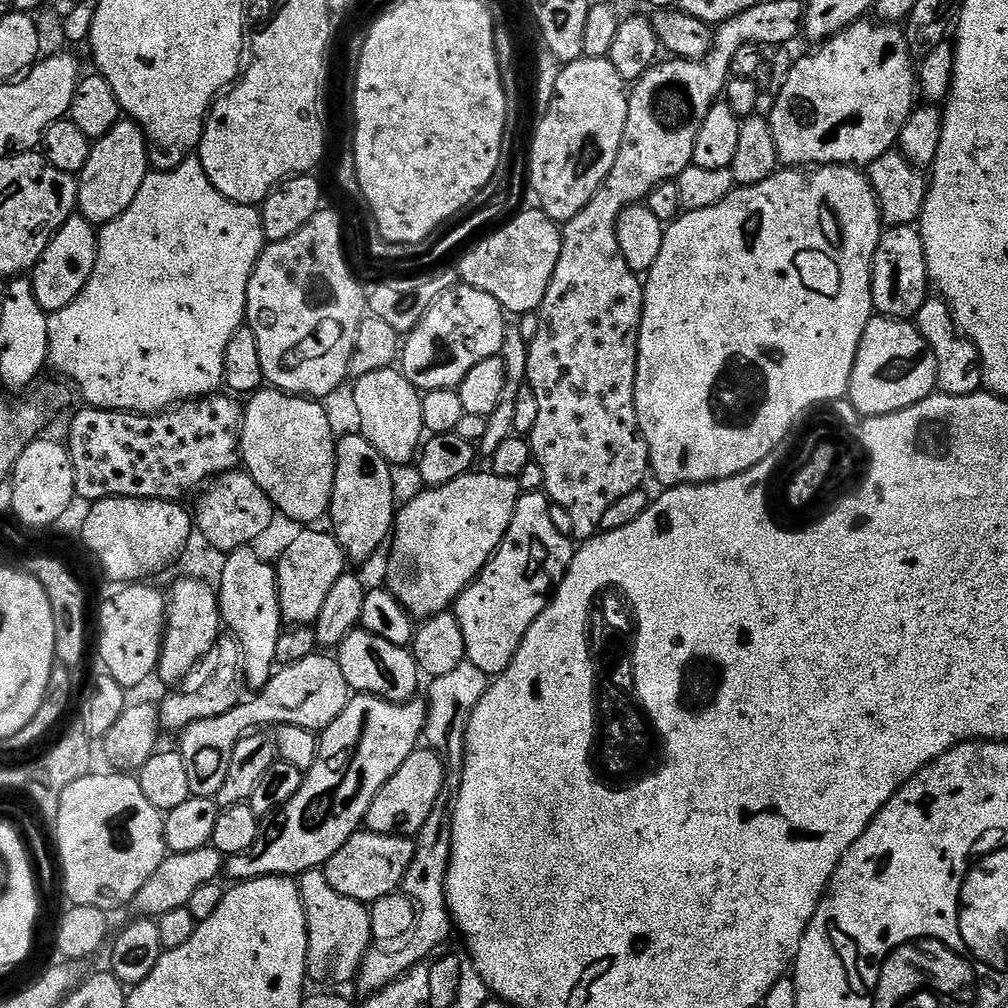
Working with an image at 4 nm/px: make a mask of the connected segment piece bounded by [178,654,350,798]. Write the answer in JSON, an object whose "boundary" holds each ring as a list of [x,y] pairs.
{"boundary":[[[313,654],[285,663],[279,670],[273,671],[268,685],[259,689],[253,696],[256,696],[253,700],[245,699],[234,705],[226,714],[194,722],[179,733],[178,751],[186,762],[186,774],[190,777],[193,796],[215,798],[226,778],[230,754],[234,754],[234,746],[242,737],[249,735],[253,730],[267,729],[264,728],[267,724],[298,726],[319,733],[330,726],[346,709],[350,689],[346,674],[342,674],[342,666],[338,662],[333,663],[331,668],[330,665],[324,664],[319,654]]]}

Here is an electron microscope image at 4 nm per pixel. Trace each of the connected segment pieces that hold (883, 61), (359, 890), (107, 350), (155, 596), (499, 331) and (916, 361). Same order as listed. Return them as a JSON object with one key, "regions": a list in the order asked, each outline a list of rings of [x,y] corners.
{"regions":[[[[858,19],[837,34],[817,43],[812,48],[813,52],[806,53],[789,70],[772,104],[772,113],[766,116],[774,146],[785,165],[867,166],[897,147],[902,126],[918,98],[914,56],[908,51],[903,27],[870,19]]],[[[361,830],[353,834],[351,838],[324,864],[322,871],[326,874],[326,882],[338,890],[346,898],[354,898],[360,904],[371,906],[376,900],[386,898],[395,893],[403,885],[406,870],[410,868],[410,861],[414,858],[416,841],[410,836],[387,836],[386,834],[374,834],[367,830]]],[[[193,154],[176,168],[149,171],[138,190],[138,198],[118,218],[103,225],[98,232],[97,261],[85,288],[65,309],[51,313],[48,318],[48,358],[51,367],[61,372],[65,381],[74,385],[75,391],[93,408],[108,408],[112,412],[142,412],[155,414],[181,402],[198,400],[221,391],[224,382],[224,355],[230,338],[245,327],[248,314],[248,287],[254,274],[254,266],[263,254],[266,241],[260,217],[260,208],[251,204],[239,204],[225,196],[210,182],[199,155]]],[[[133,583],[119,590],[100,608],[100,633],[95,633],[94,648],[100,651],[103,671],[126,690],[132,690],[157,675],[160,650],[166,627],[166,596],[151,588],[151,583]]],[[[457,283],[455,288],[443,292],[430,306],[430,310],[426,310],[418,326],[414,326],[414,330],[403,337],[398,367],[421,393],[447,388],[459,389],[462,378],[466,378],[466,374],[470,374],[470,370],[474,370],[478,362],[486,362],[486,358],[499,356],[506,327],[504,319],[506,319],[504,307],[494,298],[490,298],[490,294],[469,284]]],[[[873,315],[862,334],[862,342],[854,358],[852,377],[848,383],[847,399],[851,400],[856,411],[864,418],[894,414],[922,402],[936,391],[934,354],[915,323],[894,320],[890,316]]]]}

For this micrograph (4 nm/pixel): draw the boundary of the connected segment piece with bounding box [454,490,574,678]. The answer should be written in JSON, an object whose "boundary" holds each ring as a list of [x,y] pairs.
{"boundary":[[[525,491],[516,503],[514,518],[502,538],[499,550],[488,559],[488,565],[480,571],[472,585],[456,599],[454,611],[462,626],[462,638],[466,638],[467,663],[478,666],[478,670],[490,678],[500,676],[508,669],[514,654],[518,654],[518,646],[522,646],[522,638],[526,638],[530,626],[534,626],[542,610],[546,610],[550,597],[568,573],[574,544],[567,535],[564,537],[560,533],[552,512],[553,505],[543,491]]]}

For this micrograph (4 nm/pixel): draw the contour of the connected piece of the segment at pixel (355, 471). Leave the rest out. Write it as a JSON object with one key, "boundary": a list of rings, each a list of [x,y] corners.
{"boundary":[[[341,435],[337,439],[330,531],[349,561],[368,560],[380,547],[383,549],[389,543],[398,511],[392,472],[393,465],[382,458],[382,454],[378,454],[378,450],[374,450],[374,446],[370,446],[364,436]]]}

